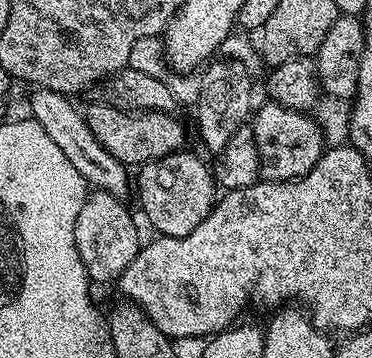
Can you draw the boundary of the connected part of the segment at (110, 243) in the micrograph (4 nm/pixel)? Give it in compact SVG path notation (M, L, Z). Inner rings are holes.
M95 190L88 195L87 201L81 206L81 214L77 214L75 223L77 250L92 281L118 281L129 266L129 262L133 262L133 258L139 253L141 247L139 228L125 204L122 199Z

